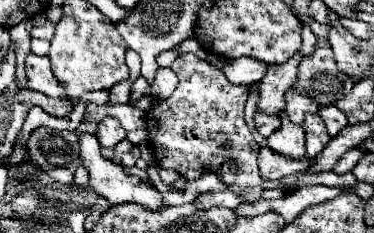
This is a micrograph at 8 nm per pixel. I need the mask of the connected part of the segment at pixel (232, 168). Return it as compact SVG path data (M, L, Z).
M179 54L171 68L179 78L179 86L169 98L155 100L155 108L149 110L147 130L157 164L177 170L187 180L199 178L203 170L213 170L221 174L233 192L243 196L243 202L261 200L263 180L257 168L259 146L243 120L247 86L229 84L219 68L195 54Z

